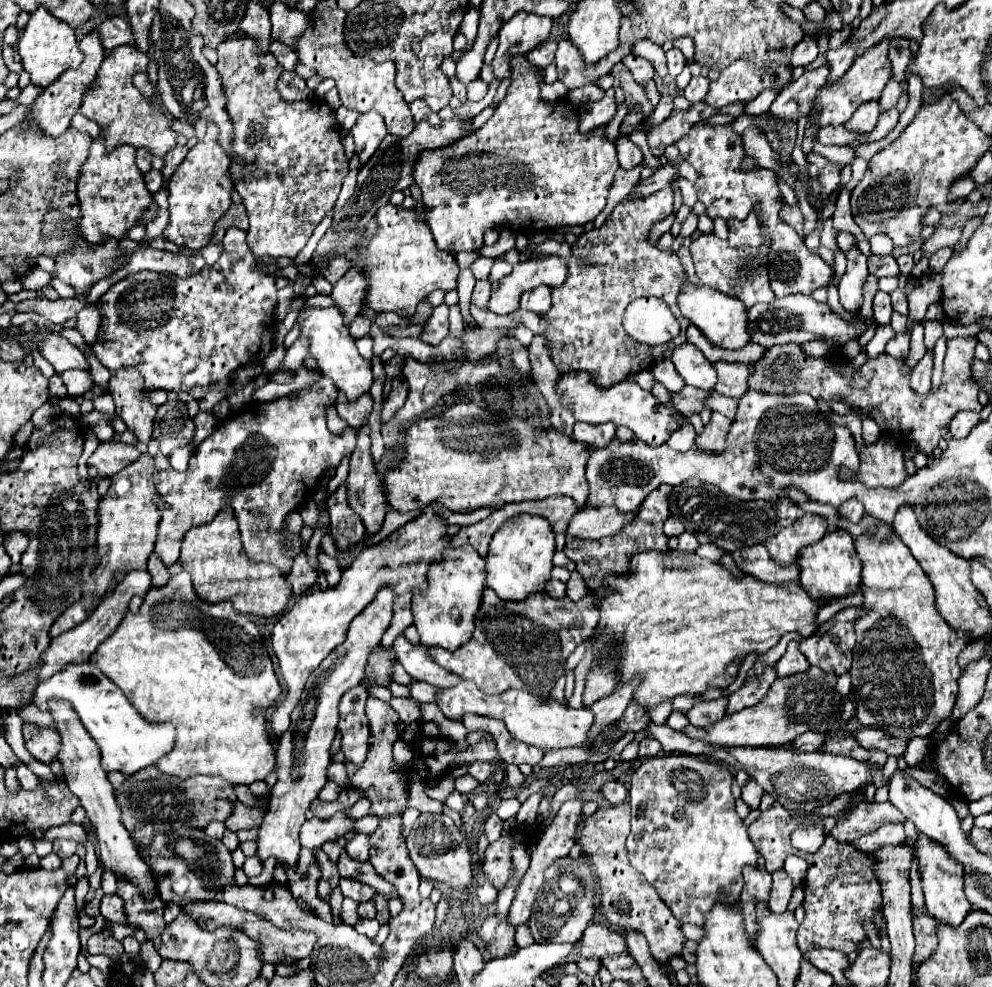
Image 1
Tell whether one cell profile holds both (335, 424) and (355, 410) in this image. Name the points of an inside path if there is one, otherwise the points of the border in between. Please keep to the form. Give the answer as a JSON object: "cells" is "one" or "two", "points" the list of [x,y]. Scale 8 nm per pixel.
{"cells":"two","points":[[334,404],[336,411],[338,412],[338,415],[340,415],[340,417],[345,421],[345,424],[348,424],[350,427]]}

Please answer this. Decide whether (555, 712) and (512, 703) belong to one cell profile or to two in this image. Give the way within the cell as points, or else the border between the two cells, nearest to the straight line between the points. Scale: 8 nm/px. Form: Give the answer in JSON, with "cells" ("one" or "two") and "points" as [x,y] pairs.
{"cells":"one","points":[[512,705]]}

